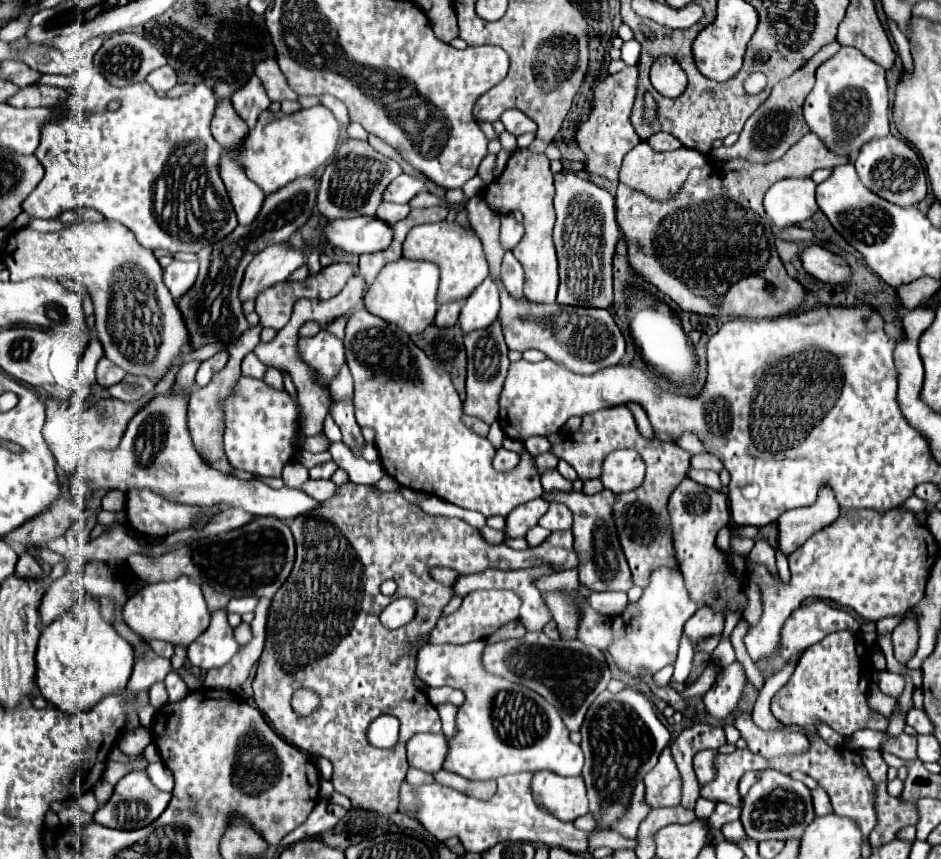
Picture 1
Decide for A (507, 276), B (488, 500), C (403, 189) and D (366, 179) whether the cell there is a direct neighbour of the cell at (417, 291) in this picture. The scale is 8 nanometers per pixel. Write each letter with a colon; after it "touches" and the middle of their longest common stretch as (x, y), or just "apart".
A: apart
B: touches (386, 321)
C: apart
D: apart

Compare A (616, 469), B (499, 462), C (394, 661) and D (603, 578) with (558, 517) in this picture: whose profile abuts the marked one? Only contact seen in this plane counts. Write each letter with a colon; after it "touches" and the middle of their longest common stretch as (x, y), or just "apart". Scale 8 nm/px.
A: apart
B: apart
C: touches (560, 532)
D: touches (568, 508)

